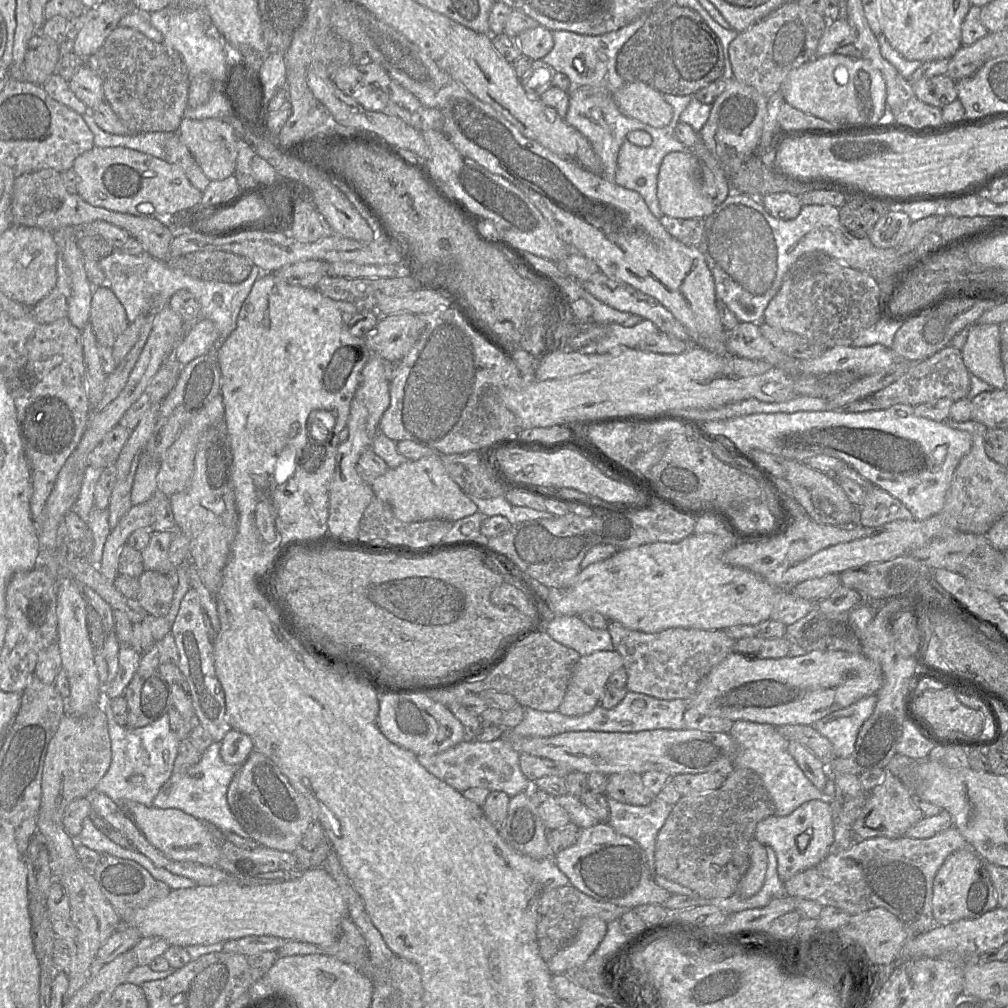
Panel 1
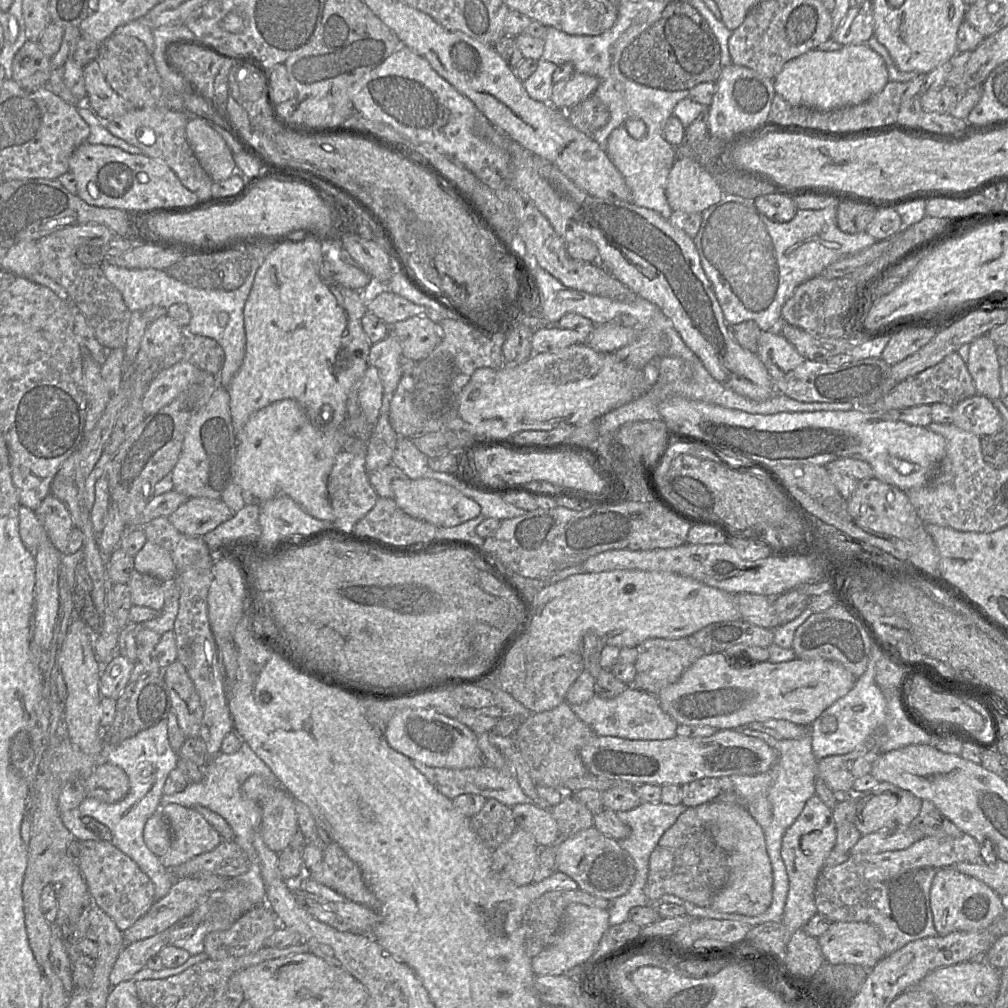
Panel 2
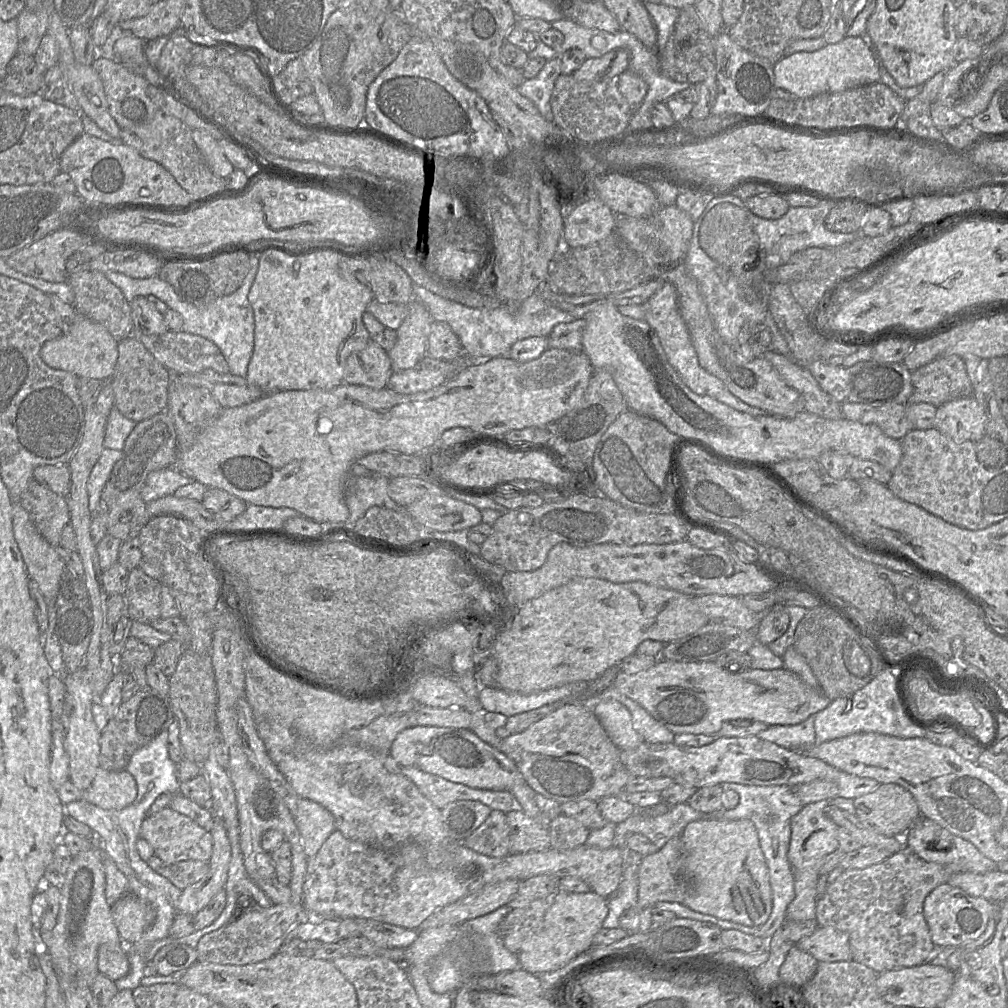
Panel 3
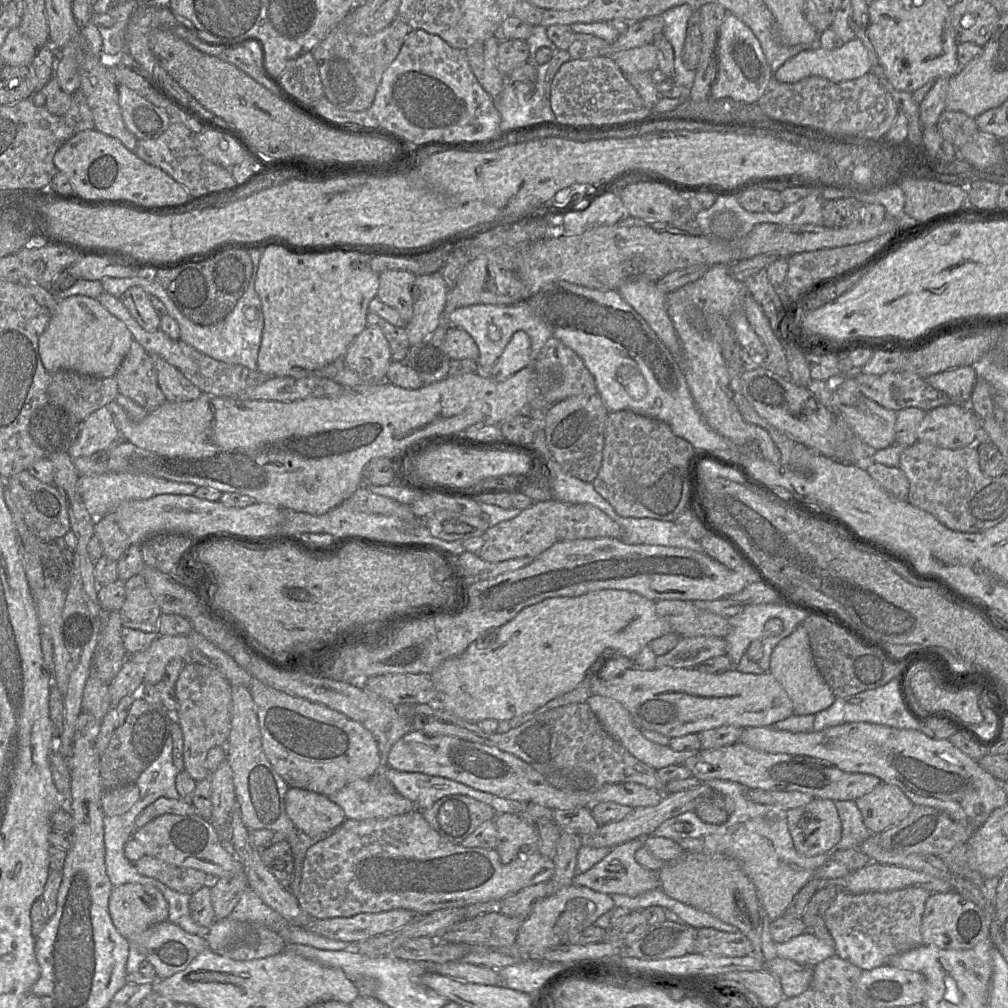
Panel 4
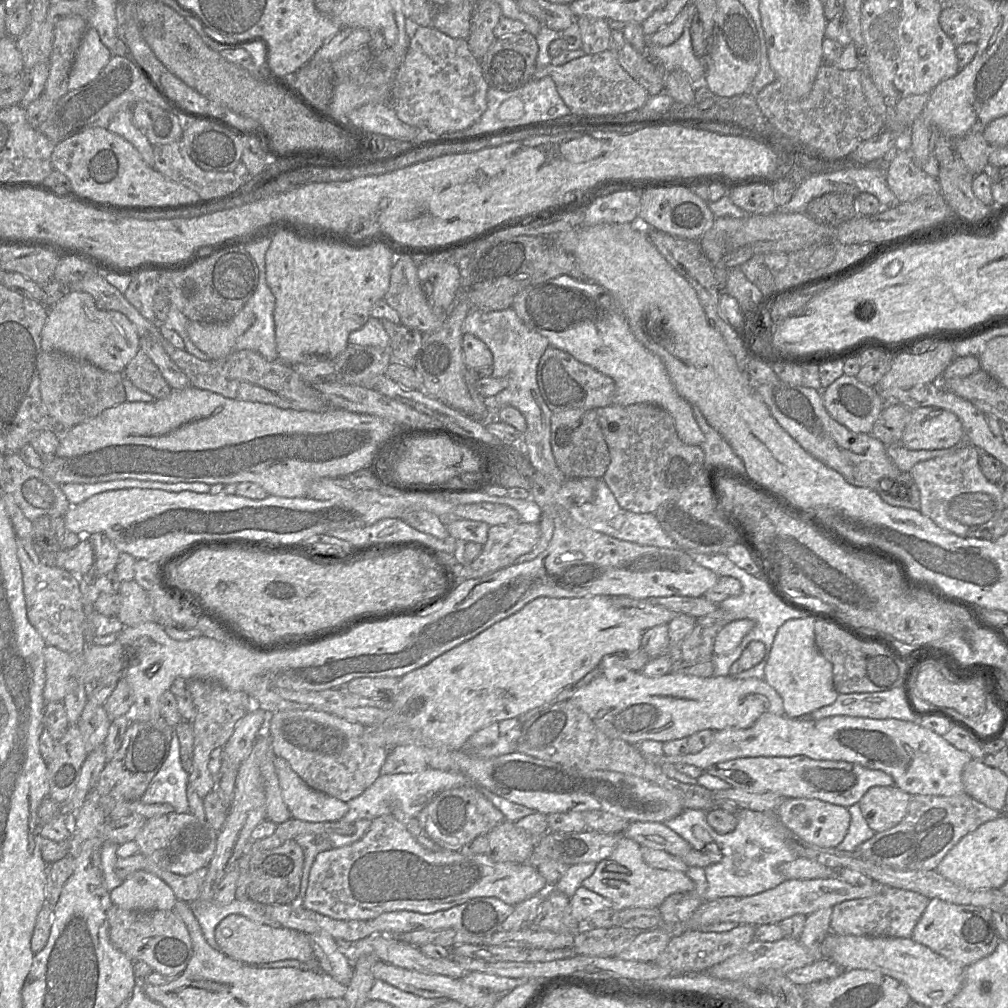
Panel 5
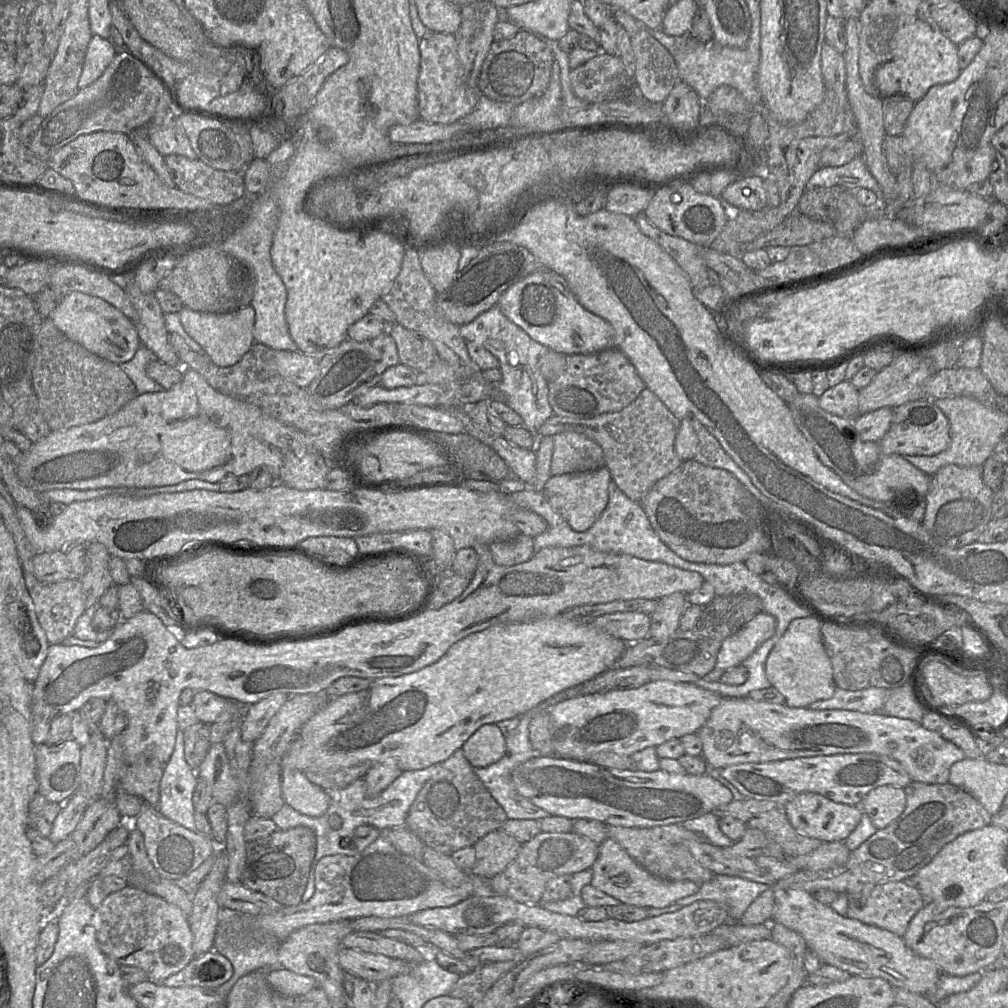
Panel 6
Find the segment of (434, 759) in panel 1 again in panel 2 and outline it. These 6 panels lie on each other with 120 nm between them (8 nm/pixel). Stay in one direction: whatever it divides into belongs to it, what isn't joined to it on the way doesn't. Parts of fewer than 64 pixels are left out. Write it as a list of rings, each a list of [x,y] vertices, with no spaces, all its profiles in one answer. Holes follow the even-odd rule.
[[[490,732],[489,742],[495,746],[507,760],[507,764],[502,769],[495,769],[485,765],[465,769],[439,768],[427,766],[417,760],[411,760],[412,765],[423,774],[441,794],[451,800],[463,794],[477,794],[486,799],[496,799],[509,807],[530,802],[531,799],[522,790],[517,779],[517,774],[511,764],[511,755],[515,751],[513,737],[500,737]]]

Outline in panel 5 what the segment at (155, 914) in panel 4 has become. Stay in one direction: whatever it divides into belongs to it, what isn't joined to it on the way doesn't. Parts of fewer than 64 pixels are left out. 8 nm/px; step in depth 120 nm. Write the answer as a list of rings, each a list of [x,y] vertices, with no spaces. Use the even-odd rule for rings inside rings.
[[[138,871],[110,892],[113,905],[125,910],[172,910],[177,898],[172,889],[156,875]]]

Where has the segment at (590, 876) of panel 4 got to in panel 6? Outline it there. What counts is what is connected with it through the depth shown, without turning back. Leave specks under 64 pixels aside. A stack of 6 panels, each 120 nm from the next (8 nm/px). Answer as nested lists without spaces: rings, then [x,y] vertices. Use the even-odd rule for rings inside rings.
[[[607,838],[599,845],[598,856],[591,869],[593,871],[591,886],[623,904],[635,907],[665,908],[700,889],[700,885],[692,881],[670,881],[652,875],[611,838]]]

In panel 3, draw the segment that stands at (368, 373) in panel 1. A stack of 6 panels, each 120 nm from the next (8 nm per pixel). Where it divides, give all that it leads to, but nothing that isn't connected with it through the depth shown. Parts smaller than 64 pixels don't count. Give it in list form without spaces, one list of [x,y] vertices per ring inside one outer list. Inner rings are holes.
[[[412,299],[408,304],[409,313],[400,327],[396,329],[397,341],[392,349],[387,351],[393,371],[404,371],[416,367],[427,354],[430,327],[434,321],[427,308],[420,302]]]

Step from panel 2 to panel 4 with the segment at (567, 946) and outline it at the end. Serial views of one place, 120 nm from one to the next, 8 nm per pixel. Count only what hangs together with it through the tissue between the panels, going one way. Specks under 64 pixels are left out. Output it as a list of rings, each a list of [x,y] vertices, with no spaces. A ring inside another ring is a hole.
[[[571,884],[556,889],[533,907],[518,930],[515,945],[519,950],[520,961],[543,961],[548,951],[569,944],[570,939],[592,926],[600,916],[615,907],[610,895],[585,886]]]

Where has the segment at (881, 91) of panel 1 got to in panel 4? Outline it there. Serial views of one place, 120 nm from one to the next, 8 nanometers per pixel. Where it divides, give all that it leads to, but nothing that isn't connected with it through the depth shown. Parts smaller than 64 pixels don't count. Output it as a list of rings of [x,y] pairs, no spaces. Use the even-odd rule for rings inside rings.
[[[854,38],[839,48],[826,50],[821,47],[804,50],[785,61],[773,73],[773,77],[783,83],[795,83],[809,76],[820,76],[833,82],[848,81],[859,78],[871,71],[868,53],[863,43]]]

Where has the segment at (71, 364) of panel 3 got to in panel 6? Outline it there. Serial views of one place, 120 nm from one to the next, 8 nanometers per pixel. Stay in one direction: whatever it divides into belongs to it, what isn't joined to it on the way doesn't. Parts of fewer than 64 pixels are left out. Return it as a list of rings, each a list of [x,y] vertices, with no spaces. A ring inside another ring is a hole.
[[[79,291],[65,294],[50,318],[67,338],[117,365],[130,361],[142,344],[135,323],[120,310],[101,298]]]

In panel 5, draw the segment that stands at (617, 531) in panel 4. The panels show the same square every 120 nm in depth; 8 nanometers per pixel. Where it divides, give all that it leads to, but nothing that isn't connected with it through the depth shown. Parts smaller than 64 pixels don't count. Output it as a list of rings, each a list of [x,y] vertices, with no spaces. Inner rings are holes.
[[[520,522],[514,525],[490,526],[479,556],[463,569],[463,579],[476,579],[513,565],[516,559],[530,552],[539,542],[540,523]]]

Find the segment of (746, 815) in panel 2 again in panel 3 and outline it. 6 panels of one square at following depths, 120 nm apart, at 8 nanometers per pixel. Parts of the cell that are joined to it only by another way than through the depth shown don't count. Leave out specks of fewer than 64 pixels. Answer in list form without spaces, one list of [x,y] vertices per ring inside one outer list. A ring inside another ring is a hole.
[[[715,817],[687,824],[682,833],[682,875],[688,882],[688,897],[683,904],[696,912],[746,926],[760,926],[771,914],[772,889],[769,871],[756,827],[748,819],[725,820]]]

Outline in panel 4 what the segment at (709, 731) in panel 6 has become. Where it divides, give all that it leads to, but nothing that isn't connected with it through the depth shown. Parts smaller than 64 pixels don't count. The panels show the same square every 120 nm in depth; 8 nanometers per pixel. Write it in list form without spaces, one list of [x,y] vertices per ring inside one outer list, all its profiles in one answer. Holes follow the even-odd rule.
[[[591,695],[586,701],[598,718],[600,724],[613,738],[615,738],[634,757],[655,770],[671,765],[683,765],[697,751],[674,751],[669,746],[656,744],[644,737],[641,730],[633,721],[628,710],[618,701],[601,695]],[[852,722],[812,732],[789,732],[773,726],[746,727],[739,741],[759,751],[774,754],[804,755],[825,760],[849,773],[872,774],[882,782],[898,786],[914,805],[934,807],[948,813],[963,826],[971,826],[973,834],[985,823],[990,814],[1007,804],[1003,782],[982,769],[977,761],[952,745],[949,740],[934,740],[920,730],[897,729],[882,724]]]

